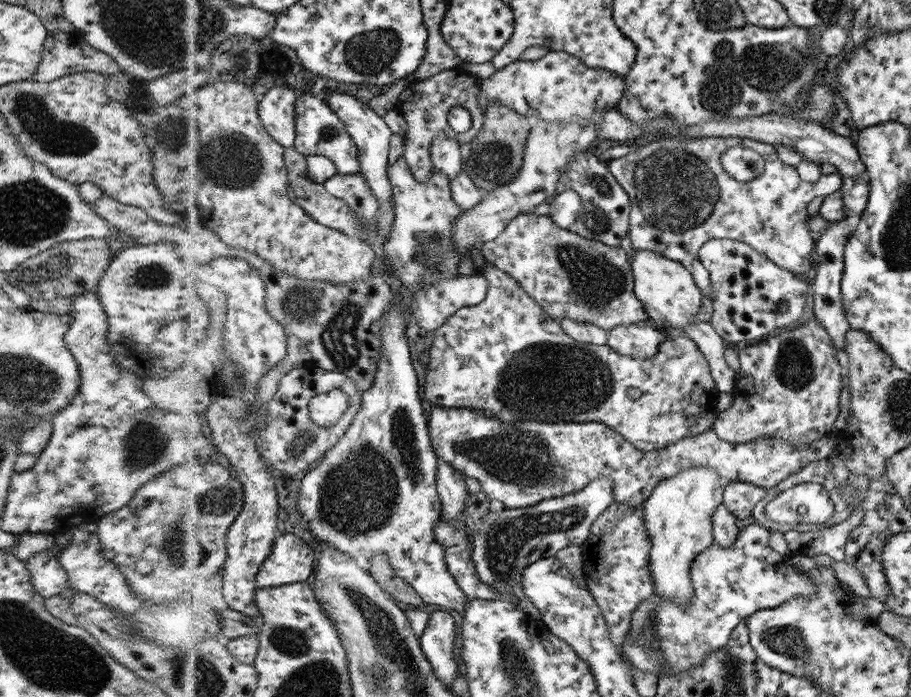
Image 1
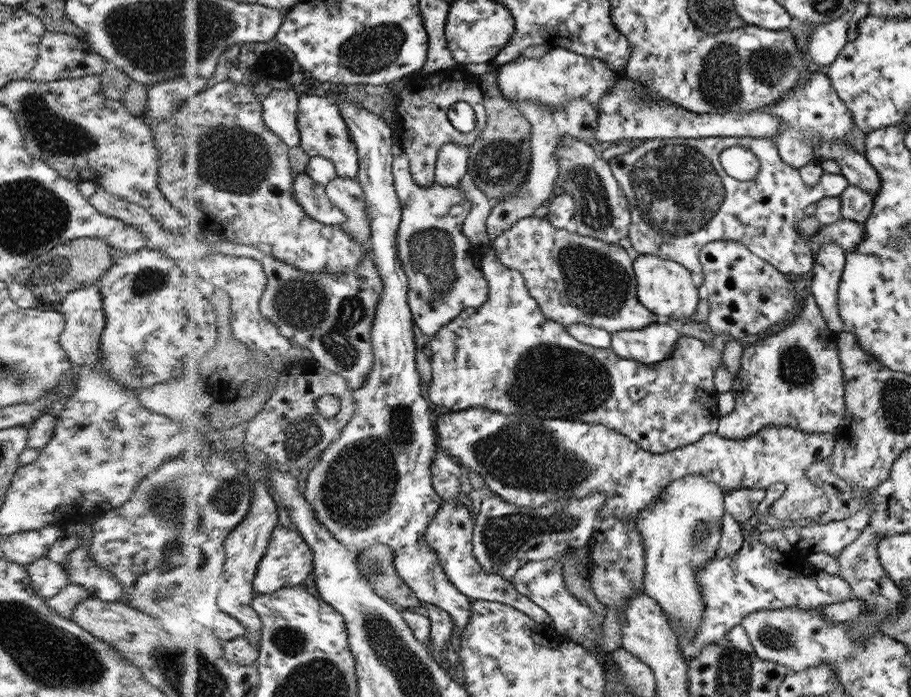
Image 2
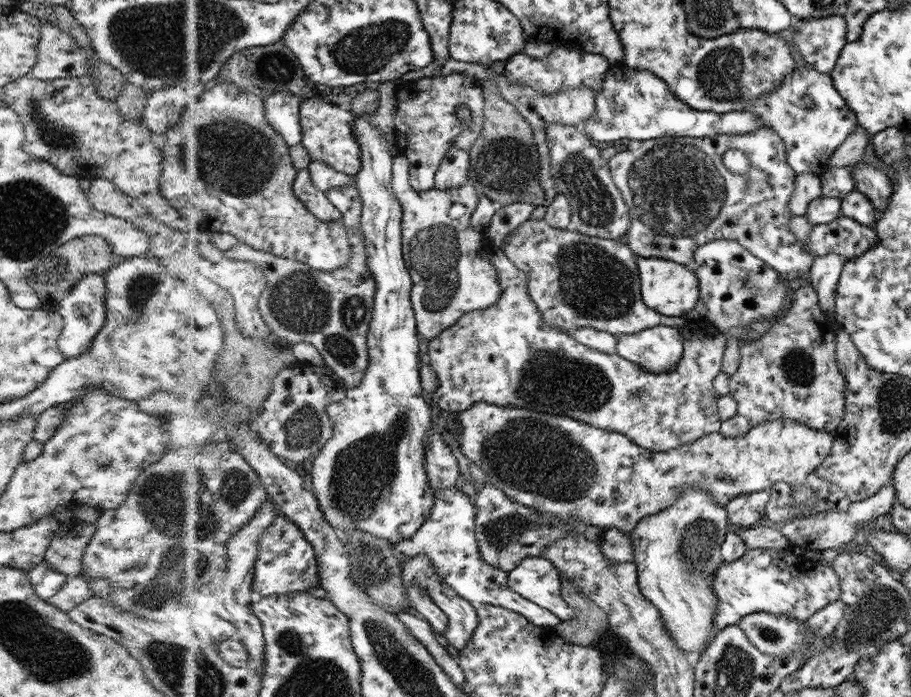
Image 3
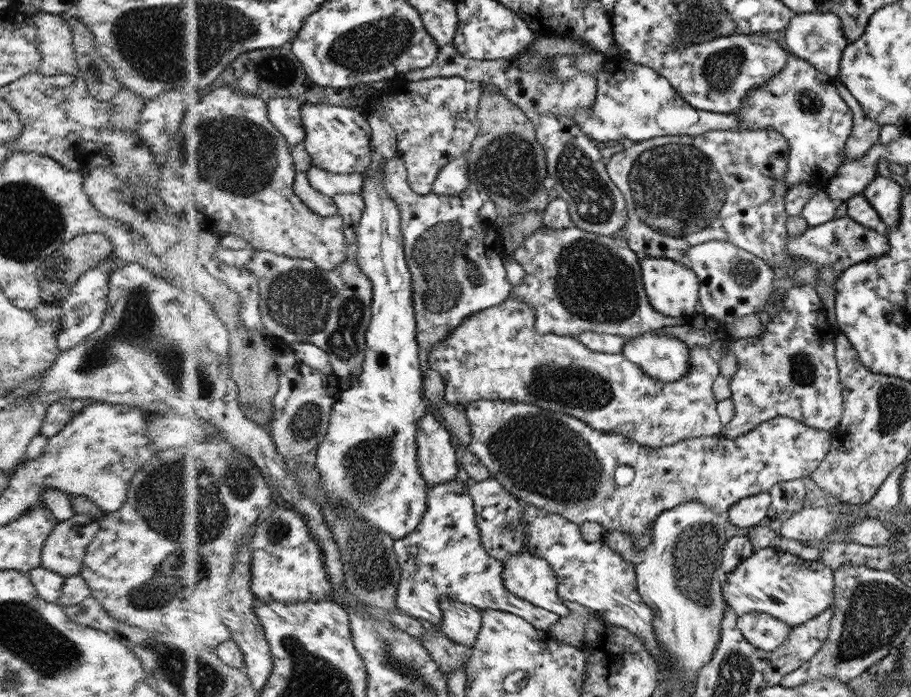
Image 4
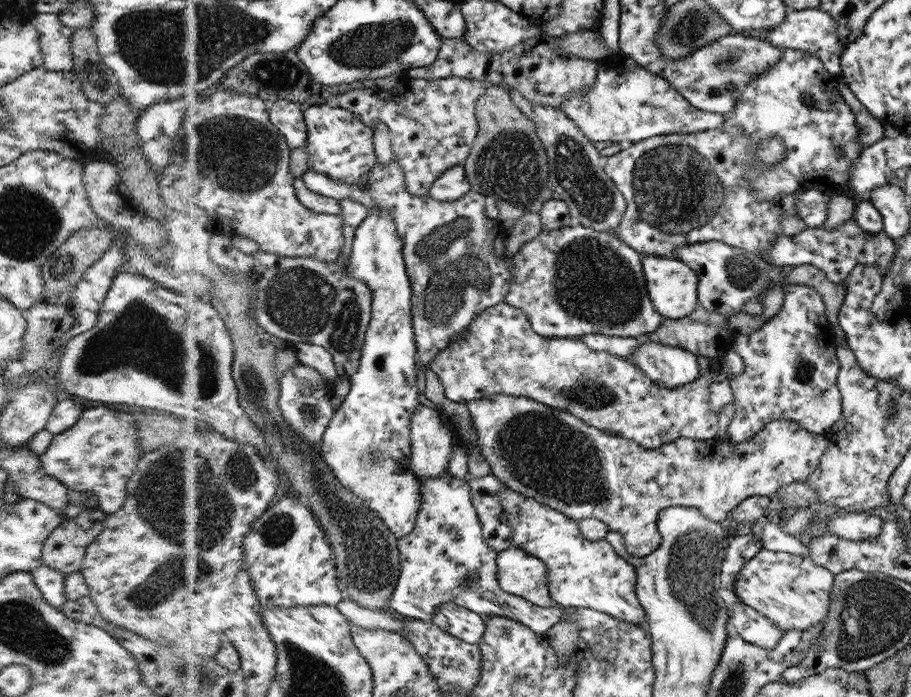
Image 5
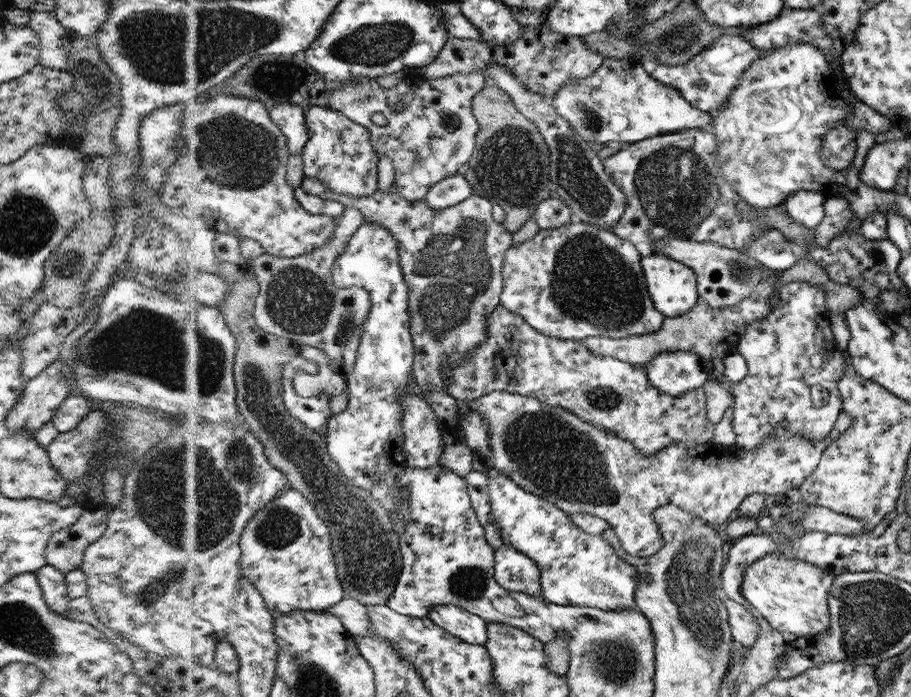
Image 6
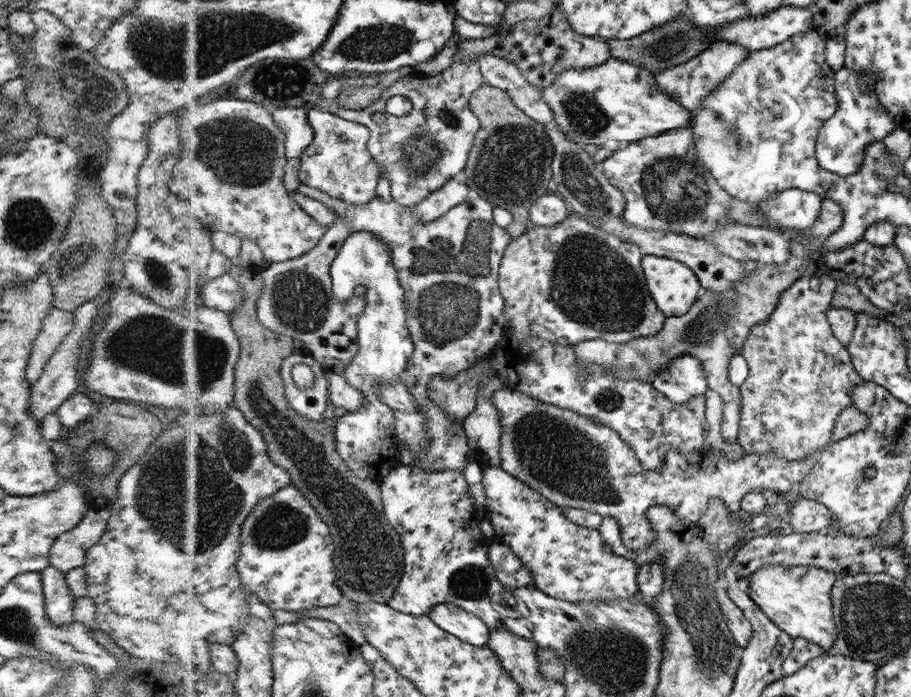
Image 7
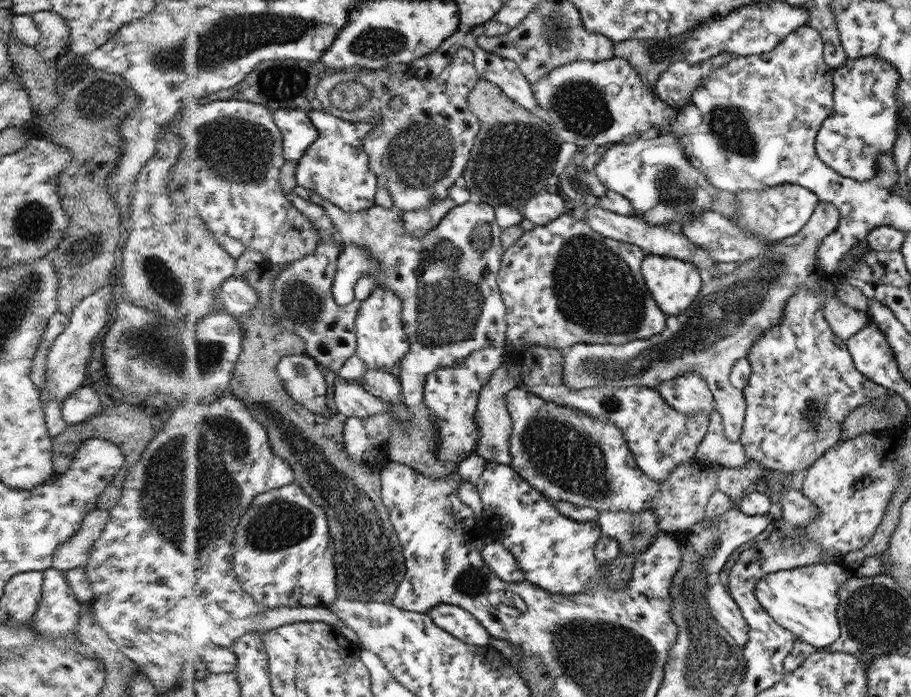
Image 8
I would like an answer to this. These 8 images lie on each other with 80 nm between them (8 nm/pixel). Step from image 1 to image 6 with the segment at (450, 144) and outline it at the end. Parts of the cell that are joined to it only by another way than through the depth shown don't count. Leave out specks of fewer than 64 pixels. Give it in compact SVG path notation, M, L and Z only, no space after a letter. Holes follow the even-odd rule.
M462 170L436 182L429 190L425 200L433 210L441 210L465 200L472 193L472 188L464 179Z

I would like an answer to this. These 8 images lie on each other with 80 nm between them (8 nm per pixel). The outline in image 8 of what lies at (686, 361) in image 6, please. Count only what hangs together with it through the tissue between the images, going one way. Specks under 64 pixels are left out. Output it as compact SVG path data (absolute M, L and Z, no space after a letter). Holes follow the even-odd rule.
M695 371L684 372L674 379L659 382L655 388L673 410L685 416L703 414L709 418L713 407L712 393L708 385Z

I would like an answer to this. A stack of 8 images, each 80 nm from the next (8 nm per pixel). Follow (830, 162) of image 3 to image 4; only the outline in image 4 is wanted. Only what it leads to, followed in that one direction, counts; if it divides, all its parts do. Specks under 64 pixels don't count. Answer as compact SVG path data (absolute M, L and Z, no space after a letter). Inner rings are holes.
M836 84L837 92L841 100L851 109L852 127L842 152L842 160L845 163L859 160L865 151L878 142L880 127L871 118L862 113L860 104L845 90L841 84Z

